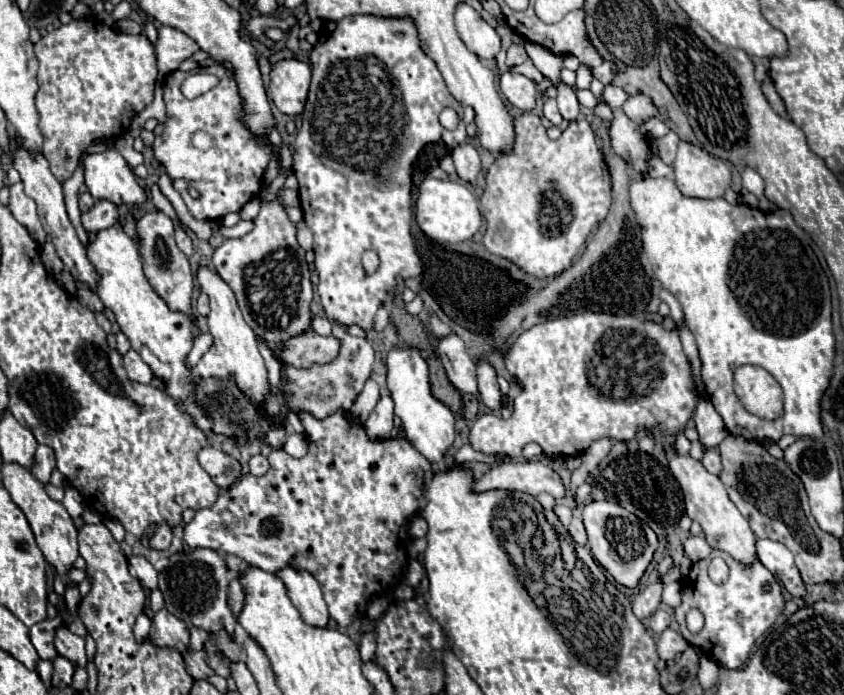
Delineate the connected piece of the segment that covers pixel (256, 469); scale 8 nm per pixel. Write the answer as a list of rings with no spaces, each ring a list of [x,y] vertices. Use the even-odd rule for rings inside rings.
[[[258,454],[258,456],[252,456],[250,458],[250,474],[254,476],[262,476],[268,472],[268,458]]]

